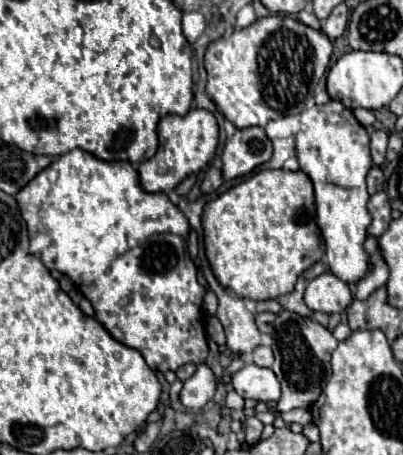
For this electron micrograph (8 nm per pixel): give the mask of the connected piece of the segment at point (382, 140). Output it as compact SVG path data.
M375 131L371 135L371 159L377 167L381 167L385 163L385 151L387 151L387 133L385 131Z

